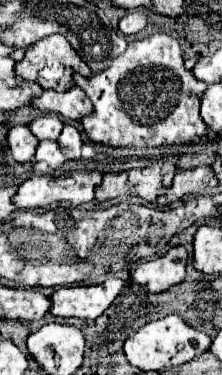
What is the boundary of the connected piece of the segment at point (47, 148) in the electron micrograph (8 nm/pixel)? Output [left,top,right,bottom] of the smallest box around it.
[33,142,65,170]

